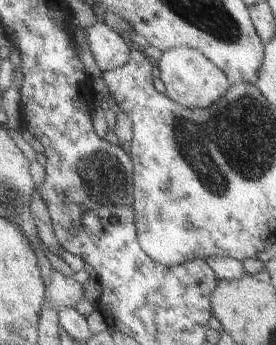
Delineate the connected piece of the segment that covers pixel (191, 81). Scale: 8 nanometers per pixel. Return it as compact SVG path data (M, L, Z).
M172 47L166 50L157 62L165 83L166 96L189 109L212 106L229 90L231 82L226 72L215 65L203 52L192 47Z

